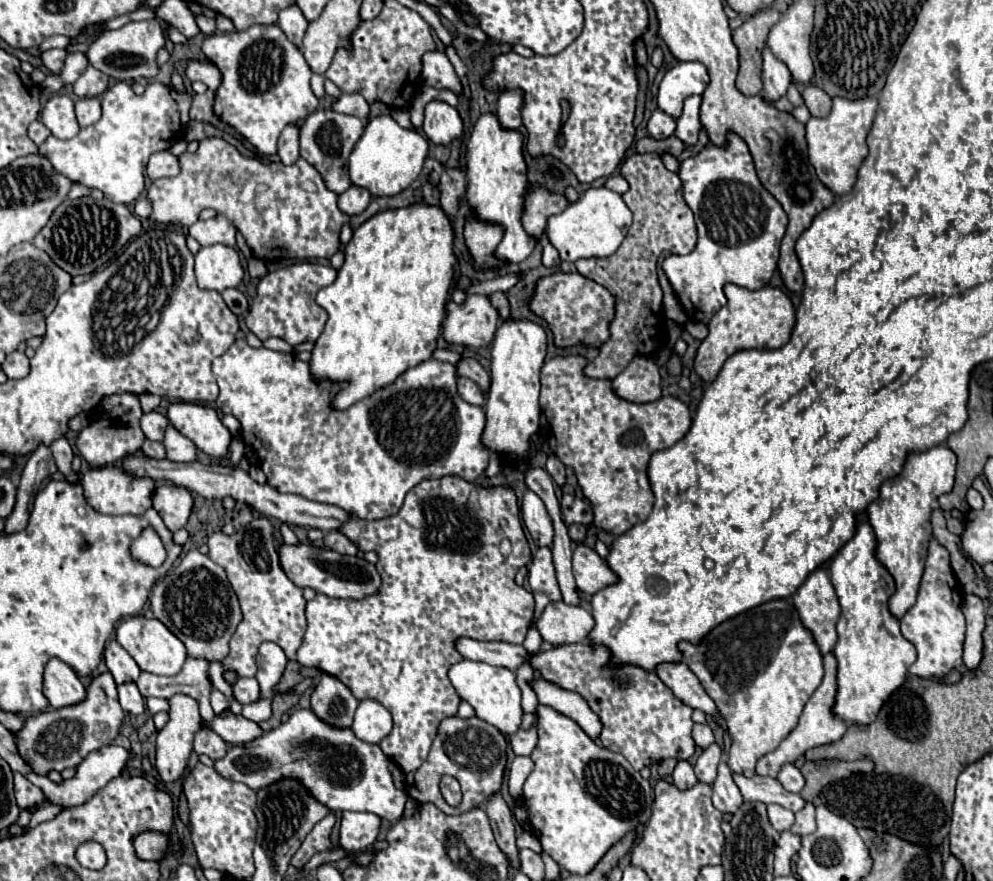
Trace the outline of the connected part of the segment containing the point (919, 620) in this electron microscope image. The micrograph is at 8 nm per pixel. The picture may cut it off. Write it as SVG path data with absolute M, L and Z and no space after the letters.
M931 540L917 602L901 618L901 634L917 650L917 660L909 666L909 674L921 678L939 678L963 664L961 654L965 638L965 616L961 612L961 602L963 590L957 578L951 574L949 552L939 542Z

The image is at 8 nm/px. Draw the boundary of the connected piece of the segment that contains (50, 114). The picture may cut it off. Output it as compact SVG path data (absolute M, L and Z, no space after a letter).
M55 94L49 98L41 110L41 122L51 130L59 140L69 140L79 132L79 124L73 112L73 100L65 94Z

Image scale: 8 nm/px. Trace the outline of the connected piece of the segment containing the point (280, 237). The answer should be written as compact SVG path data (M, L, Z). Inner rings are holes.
M209 136L199 142L197 152L183 152L179 164L179 176L153 180L147 188L147 200L153 208L151 220L191 226L197 222L201 210L213 208L243 234L257 260L331 258L341 246L337 232L349 222L349 216L337 208L337 194L325 186L321 174L307 160L299 158L291 166L283 162L263 164L257 158L241 156L223 138ZM303 184L310 188L303 188ZM257 188L261 188L259 194Z

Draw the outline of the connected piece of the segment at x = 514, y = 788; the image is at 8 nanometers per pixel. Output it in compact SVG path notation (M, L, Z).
M517 756L513 760L511 772L509 772L509 792L513 798L523 796L523 782L531 770L533 770L533 760L529 756Z

